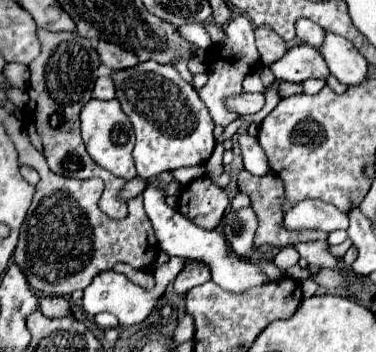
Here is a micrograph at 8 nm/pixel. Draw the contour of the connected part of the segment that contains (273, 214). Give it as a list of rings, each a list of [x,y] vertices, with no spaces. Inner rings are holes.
[[[245,169],[239,175],[239,189],[245,191],[251,197],[251,207],[255,209],[259,217],[259,229],[255,233],[255,245],[273,245],[273,247],[287,247],[295,245],[299,241],[315,241],[315,239],[327,239],[327,233],[323,231],[287,231],[283,229],[283,210],[282,206],[285,201],[283,181],[277,175],[267,175],[267,177],[255,177],[247,173]]]

